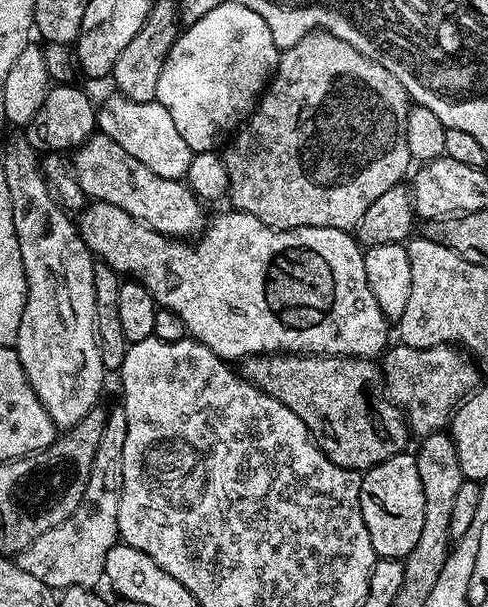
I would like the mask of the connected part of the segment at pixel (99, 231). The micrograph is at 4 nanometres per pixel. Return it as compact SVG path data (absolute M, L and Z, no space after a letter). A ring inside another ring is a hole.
M97 201L87 202L77 216L76 226L91 255L107 263L112 270L118 272L119 276L129 277L131 280L143 283L152 293L154 302L159 307L167 307L172 313L176 313L176 317L180 317L180 321L184 321L189 338L198 339L204 345L208 345L208 349L212 349L212 353L216 353L221 359L241 361L247 359L249 355L278 352L292 355L349 355L355 359L374 359L387 350L386 338L392 335L392 327L380 309L380 305L376 305L376 297L372 297L372 289L368 289L362 260L364 251L350 231L341 231L331 227L294 227L290 231L275 231L273 227L264 225L248 213L227 209L223 215L218 215L215 219L213 216L207 222L204 230L197 236L198 244L190 248L186 244L189 242L178 237L167 238L161 235L159 231L152 229L146 223L141 223L136 217L124 213L124 209L111 203Z

